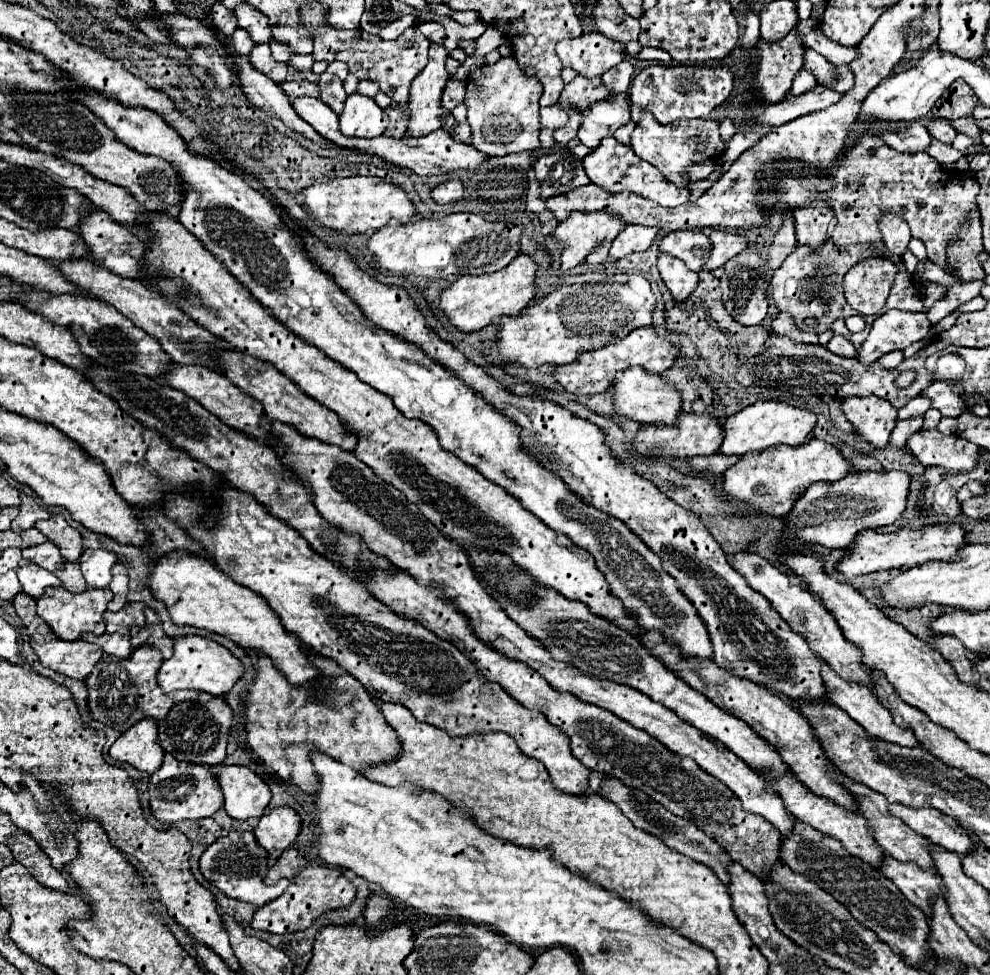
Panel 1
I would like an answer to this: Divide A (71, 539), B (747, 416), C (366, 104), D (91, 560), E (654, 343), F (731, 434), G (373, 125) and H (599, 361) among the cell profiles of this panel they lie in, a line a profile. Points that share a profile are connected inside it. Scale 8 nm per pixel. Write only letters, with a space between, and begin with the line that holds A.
A
B F
C G
D
E H

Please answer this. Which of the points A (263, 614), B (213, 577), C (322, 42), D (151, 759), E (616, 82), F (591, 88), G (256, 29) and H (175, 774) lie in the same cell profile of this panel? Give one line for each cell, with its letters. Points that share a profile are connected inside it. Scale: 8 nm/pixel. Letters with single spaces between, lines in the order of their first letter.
A B
C
D
E
F
G
H

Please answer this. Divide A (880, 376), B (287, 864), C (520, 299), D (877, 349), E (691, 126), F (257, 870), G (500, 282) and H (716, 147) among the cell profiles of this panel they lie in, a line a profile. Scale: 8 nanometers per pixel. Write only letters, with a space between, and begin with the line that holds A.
A
B
C G
D
E H
F

